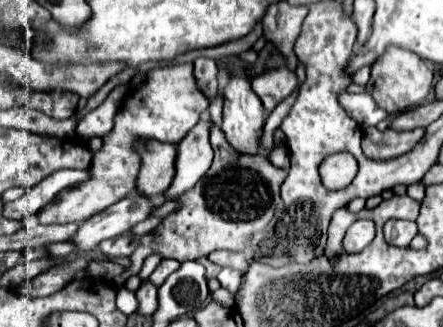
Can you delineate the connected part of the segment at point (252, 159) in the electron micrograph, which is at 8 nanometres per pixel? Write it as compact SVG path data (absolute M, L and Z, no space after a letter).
M212 126L210 142L214 148L214 162L206 176L200 178L194 188L176 198L180 208L168 214L148 234L136 236L128 232L122 235L134 238L136 242L134 254L130 256L132 266L126 270L128 278L140 272L144 258L150 254L186 262L208 256L214 250L244 250L246 234L264 230L264 226L272 220L276 202L280 202L280 186L286 178L286 170L276 168L264 156L238 154L226 142L224 132L218 126Z

